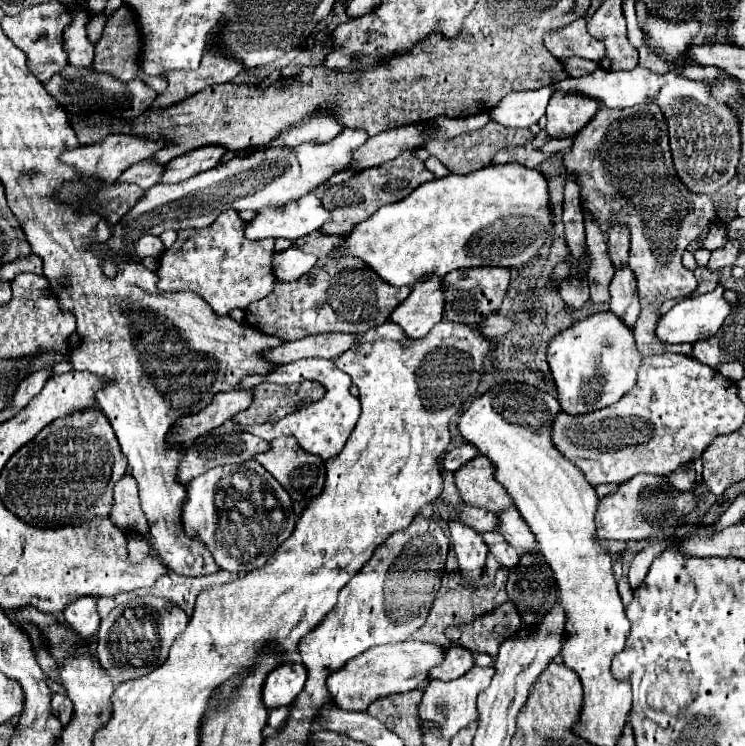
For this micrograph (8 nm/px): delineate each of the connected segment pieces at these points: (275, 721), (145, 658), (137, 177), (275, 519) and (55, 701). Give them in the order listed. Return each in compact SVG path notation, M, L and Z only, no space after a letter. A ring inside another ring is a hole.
M278 706L268 712L268 726L270 728L280 728L288 716L288 706Z
M154 594L132 598L126 604L116 606L100 624L98 630L98 660L106 674L112 678L114 686L122 682L142 676L146 672L156 670L164 660L166 654L176 640L188 626L188 616L182 608L166 598L158 598Z
M146 160L146 162L138 162L138 164L130 166L130 170L126 170L126 174L122 174L122 178L118 178L118 182L134 182L142 190L148 190L150 186L154 186L154 182L160 182L164 172L166 172L164 164Z
M256 460L212 468L190 480L182 524L190 538L198 538L212 552L216 564L230 572L250 572L266 564L266 558L294 530L296 514L290 494Z
M54 694L52 696L52 706L54 706L54 714L58 714L58 720L66 726L70 722L68 716L72 716L72 702L66 700L64 694Z

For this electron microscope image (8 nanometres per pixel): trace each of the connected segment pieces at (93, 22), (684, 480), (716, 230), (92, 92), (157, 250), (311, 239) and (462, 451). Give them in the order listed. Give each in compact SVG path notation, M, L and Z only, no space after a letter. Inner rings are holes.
M92 12L88 22L86 22L86 32L88 32L88 38L92 44L96 44L102 36L102 28L104 28L104 22L106 22L106 16L102 12Z
M686 464L686 466L678 466L674 470L674 474L668 474L664 478L666 478L666 482L670 482L670 486L674 486L678 490L692 490L694 482L696 482L696 472L694 472L692 464Z
M714 222L708 226L708 234L704 238L704 242L700 244L700 248L708 248L708 250L716 250L720 246L724 246L728 240L728 228L722 222Z
M68 64L62 72L54 74L48 82L44 82L46 92L68 112L68 116L72 118L80 118L80 120L88 120L94 114L106 114L106 116L116 116L116 118L136 118L142 112L146 112L154 98L158 96L152 88L148 88L142 80L134 78L130 82L122 82L112 78L106 72L98 72L92 70L92 66L88 68L78 68Z
M146 236L146 238L138 240L138 254L142 254L142 256L160 258L164 254L164 250L166 248L158 236Z
M316 230L314 234L306 234L306 236L298 238L296 246L308 254L322 258L322 256L332 254L332 250L336 250L338 246L342 246L344 240L346 240L344 236L334 236L334 234L326 234L322 230Z
M464 444L464 446L452 448L452 450L446 454L446 458L442 460L442 468L456 472L456 470L460 470L466 462L470 462L472 458L476 458L478 454L480 454L478 448L474 448L472 444Z

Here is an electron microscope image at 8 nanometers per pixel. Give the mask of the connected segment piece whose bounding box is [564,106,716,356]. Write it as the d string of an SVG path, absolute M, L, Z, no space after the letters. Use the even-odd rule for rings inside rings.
M600 106L596 116L576 134L572 148L564 156L564 166L576 176L582 188L582 206L588 212L596 214L596 220L600 222L604 232L608 230L610 222L626 222L630 226L630 268L634 270L634 276L638 282L638 298L642 308L634 326L638 350L642 350L644 356L664 354L664 352L692 356L690 344L660 342L656 336L656 324L662 318L660 306L666 300L682 300L696 290L698 280L694 272L682 266L682 252L688 248L692 240L700 236L700 232L710 222L716 220L716 214L714 214L710 196L690 192L678 178L672 162L670 140L666 132L666 118L662 110L656 106L656 108L650 108L646 116L642 116L642 114L636 114L636 108L616 110L616 108Z

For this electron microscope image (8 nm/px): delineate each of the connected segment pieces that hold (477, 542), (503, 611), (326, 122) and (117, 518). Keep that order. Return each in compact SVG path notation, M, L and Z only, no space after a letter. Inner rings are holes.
M450 520L450 540L464 574L464 580L476 580L484 568L488 546L482 536L462 522Z
M504 602L502 606L482 614L482 618L474 618L474 622L448 626L446 628L446 646L464 646L468 650L484 652L490 656L498 654L500 648L500 632L510 630L514 632L520 624L520 614L512 602Z
M328 116L306 118L306 122L300 122L290 132L284 132L282 136L276 138L276 142L270 142L268 146L298 146L302 142L330 142L342 130L338 122L332 120L334 118Z
M126 472L126 476L120 482L116 482L114 506L110 512L110 520L114 520L114 524L124 532L128 528L128 530L138 530L146 538L150 536L148 522L146 522L142 508L140 508L138 488L136 488L134 476L130 472Z

